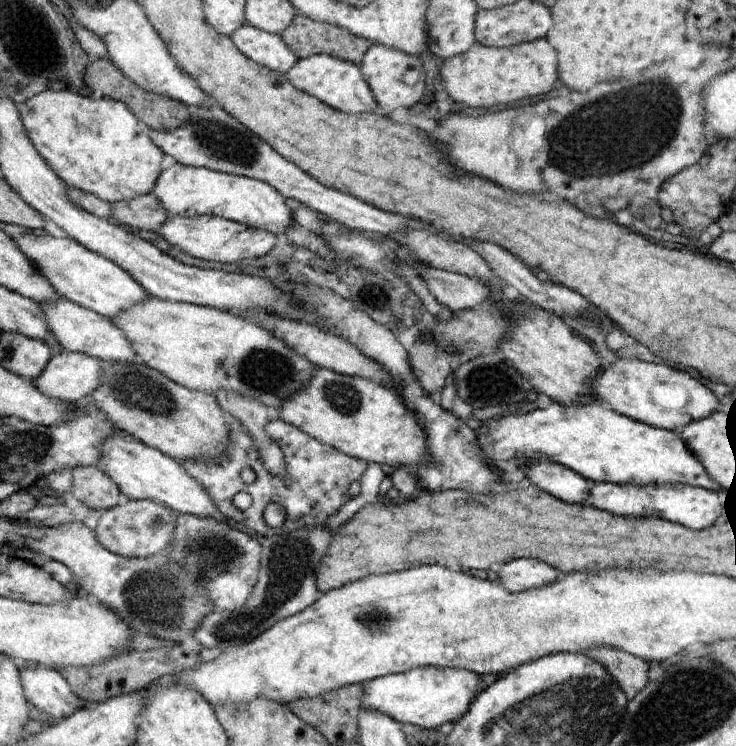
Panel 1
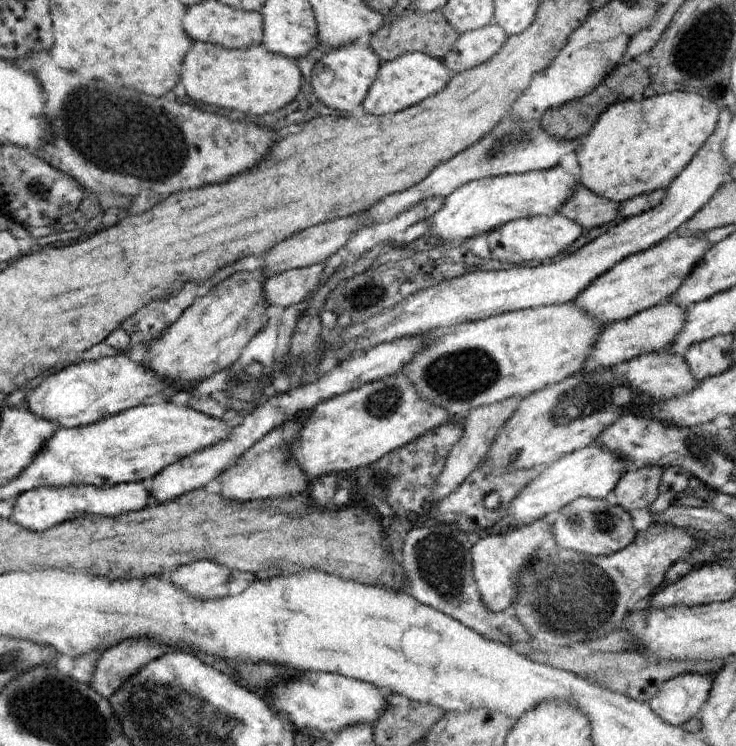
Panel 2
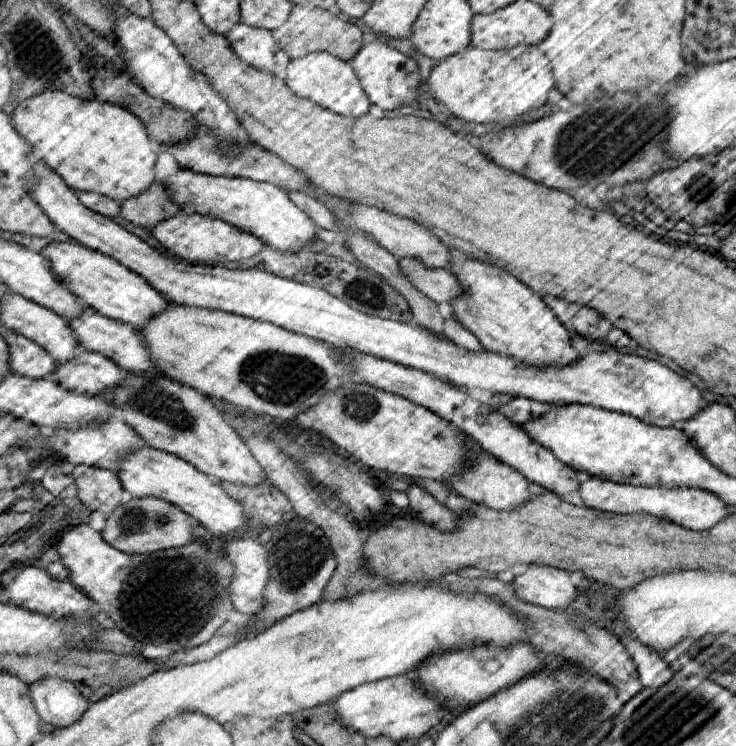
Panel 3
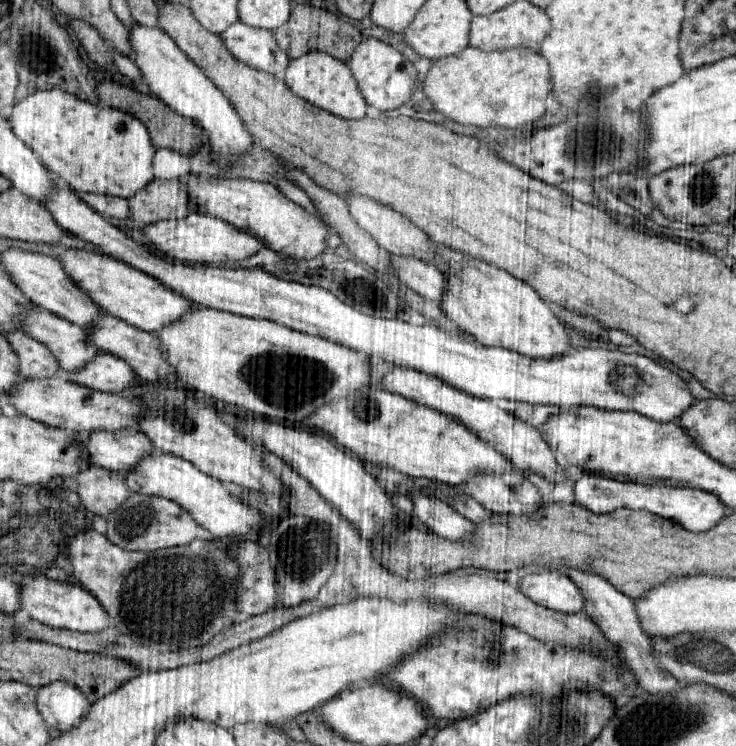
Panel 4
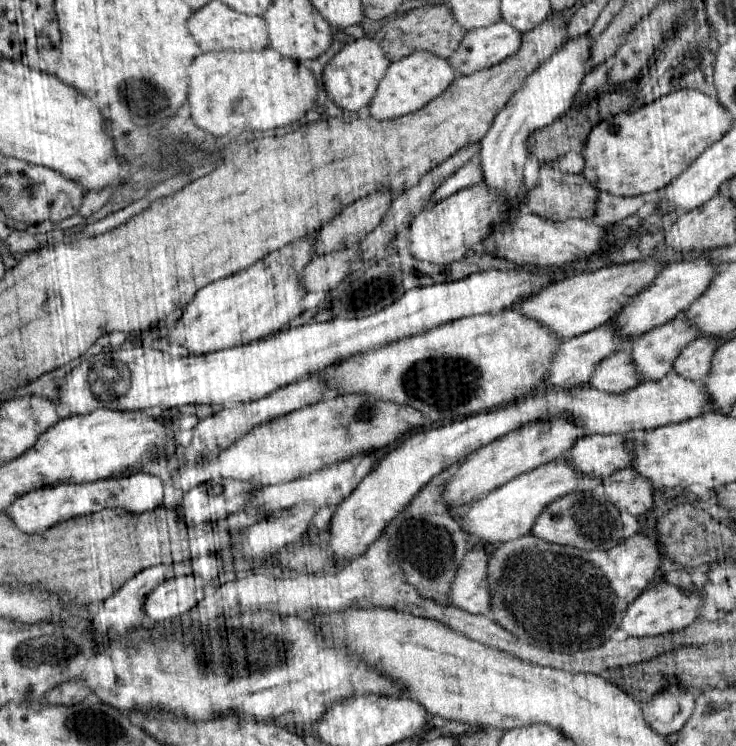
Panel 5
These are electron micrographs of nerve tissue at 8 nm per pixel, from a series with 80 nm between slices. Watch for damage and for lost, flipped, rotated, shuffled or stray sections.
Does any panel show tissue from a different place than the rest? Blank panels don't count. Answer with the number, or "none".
none

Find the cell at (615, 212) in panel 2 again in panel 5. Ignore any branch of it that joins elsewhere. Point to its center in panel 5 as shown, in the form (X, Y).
(560, 196)

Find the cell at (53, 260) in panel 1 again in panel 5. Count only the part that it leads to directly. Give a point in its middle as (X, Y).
(583, 302)

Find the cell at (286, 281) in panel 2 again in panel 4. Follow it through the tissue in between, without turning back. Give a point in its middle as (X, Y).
(427, 281)

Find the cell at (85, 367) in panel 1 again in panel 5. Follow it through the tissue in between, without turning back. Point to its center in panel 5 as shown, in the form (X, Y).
(619, 374)

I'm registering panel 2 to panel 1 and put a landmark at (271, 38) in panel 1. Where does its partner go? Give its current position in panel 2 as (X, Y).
(464, 38)

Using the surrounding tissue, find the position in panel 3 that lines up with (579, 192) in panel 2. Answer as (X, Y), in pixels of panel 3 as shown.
(156, 192)

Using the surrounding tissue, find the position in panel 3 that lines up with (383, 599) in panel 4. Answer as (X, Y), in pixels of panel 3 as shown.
(383, 599)

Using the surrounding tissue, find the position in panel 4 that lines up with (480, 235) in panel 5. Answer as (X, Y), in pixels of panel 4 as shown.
(255, 235)

